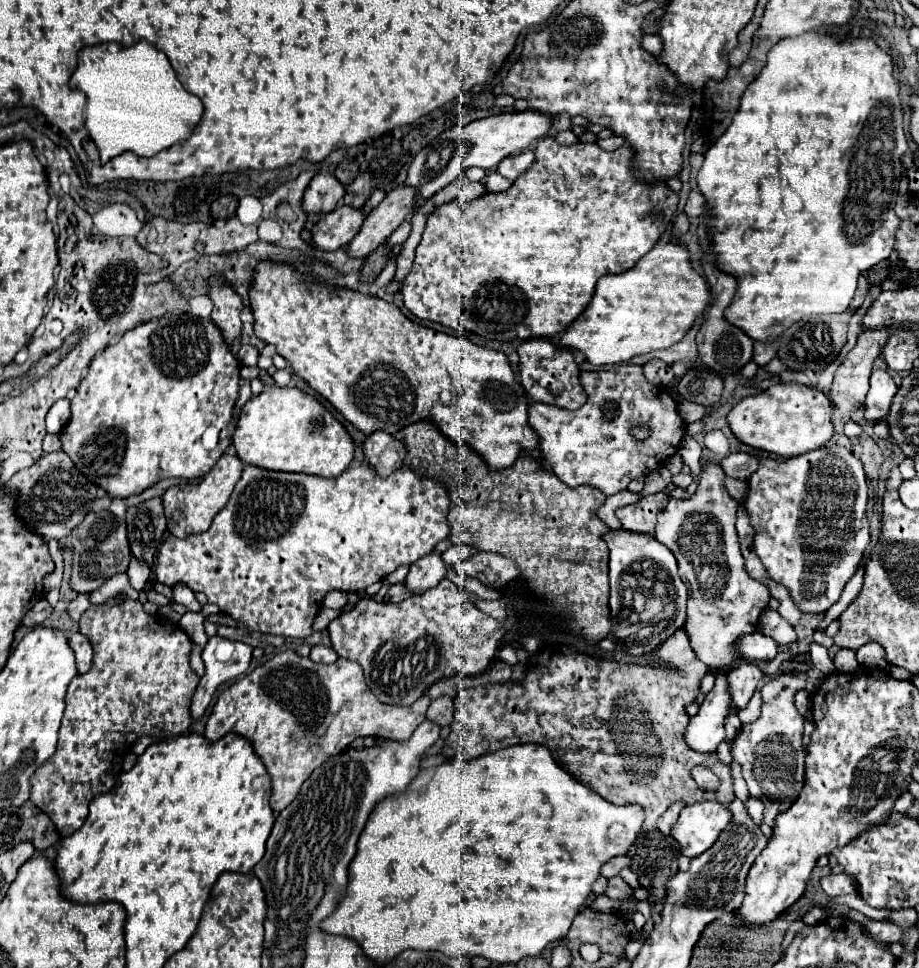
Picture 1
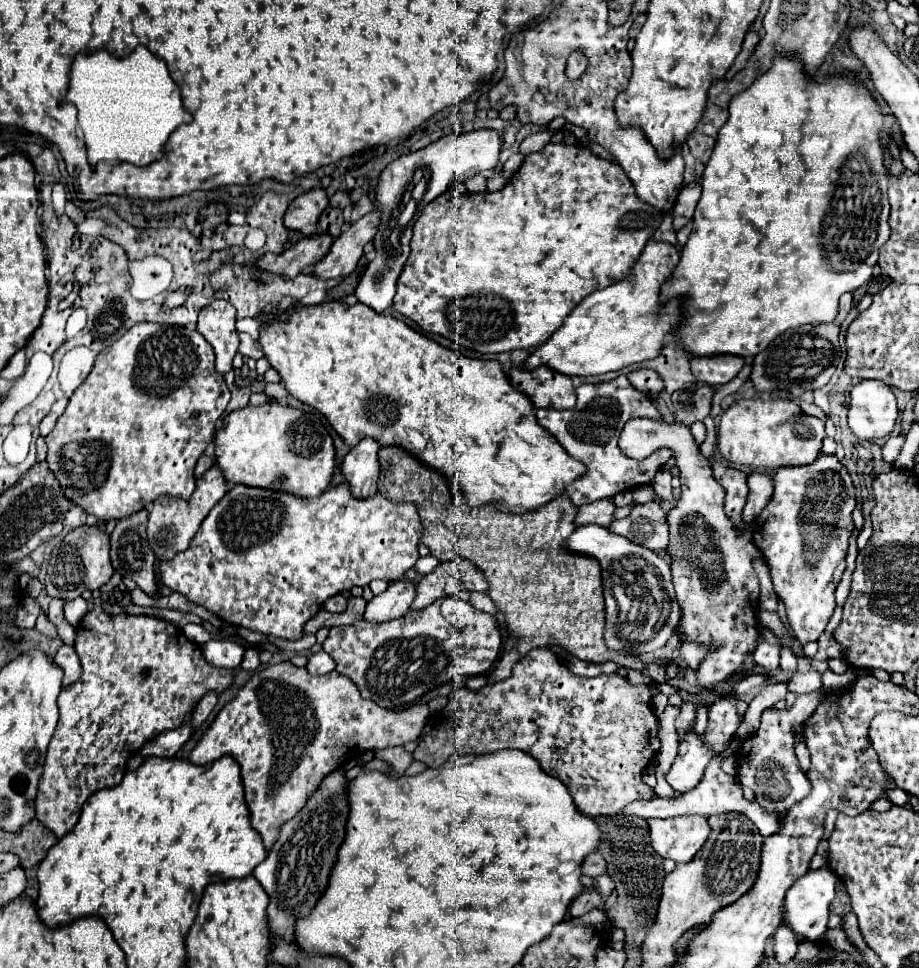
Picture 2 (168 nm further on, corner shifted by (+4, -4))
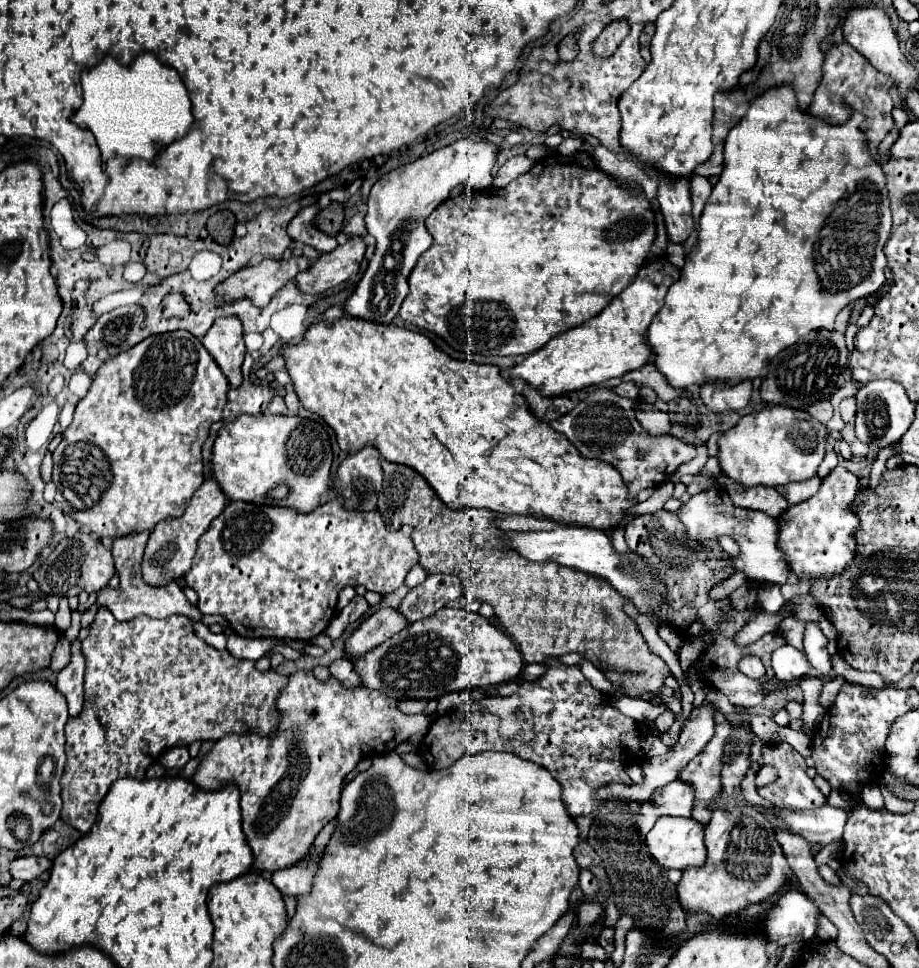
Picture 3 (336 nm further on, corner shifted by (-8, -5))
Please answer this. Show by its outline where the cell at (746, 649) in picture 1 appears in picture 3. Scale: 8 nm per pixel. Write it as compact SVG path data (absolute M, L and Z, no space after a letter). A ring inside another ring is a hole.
M783 645L777 651L773 651L773 671L779 681L789 683L789 681L809 677L811 667L803 651L791 645Z

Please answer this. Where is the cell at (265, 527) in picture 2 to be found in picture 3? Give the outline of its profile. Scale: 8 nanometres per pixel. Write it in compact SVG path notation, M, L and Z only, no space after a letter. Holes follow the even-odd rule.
M339 497L319 505L309 515L289 511L287 507L257 507L253 503L231 501L199 539L185 583L197 591L201 613L223 615L241 637L311 641L333 619L337 595L343 587L363 585L369 591L387 595L403 585L405 575L417 563L411 531L407 525L399 531L389 531L377 511L345 511Z

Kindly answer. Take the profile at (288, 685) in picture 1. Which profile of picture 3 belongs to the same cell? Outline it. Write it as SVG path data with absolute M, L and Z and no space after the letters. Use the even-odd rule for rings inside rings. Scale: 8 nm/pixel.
M297 671L289 677L289 687L285 687L281 693L277 709L283 713L281 731L277 731L277 735L271 735L269 739L261 739L259 735L227 735L225 739L219 739L191 779L193 785L203 791L217 791L225 785L235 785L239 789L243 833L255 857L251 869L271 873L293 867L309 855L317 833L339 811L343 777L355 769L361 757L393 751L399 743L407 741L415 733L425 731L431 723L431 717L427 715L401 713L397 701L381 691L367 687L345 689L335 677L323 683L317 681L311 671Z

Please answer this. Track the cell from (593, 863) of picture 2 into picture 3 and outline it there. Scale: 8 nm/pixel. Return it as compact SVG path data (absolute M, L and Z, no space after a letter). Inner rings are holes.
M587 841L577 843L577 847L573 849L573 857L575 857L577 865L583 869L587 869L589 865L599 865L599 861L601 861L599 855L593 851L593 847Z

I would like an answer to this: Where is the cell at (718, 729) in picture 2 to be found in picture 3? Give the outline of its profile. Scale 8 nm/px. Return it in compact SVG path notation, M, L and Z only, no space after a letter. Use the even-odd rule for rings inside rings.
M717 713L715 715L715 735L713 735L713 739L677 775L679 781L691 785L693 791L695 791L691 817L695 821L699 821L701 825L709 823L709 819L711 819L709 803L713 803L713 799L721 791L721 755L723 755L725 739L729 735L731 735L731 723L723 717L723 713Z

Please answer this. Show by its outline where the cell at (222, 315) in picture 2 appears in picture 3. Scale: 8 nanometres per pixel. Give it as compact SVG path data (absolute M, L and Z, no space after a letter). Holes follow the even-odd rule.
M221 317L213 323L207 335L201 339L205 349L211 353L223 375L227 377L231 387L239 387L243 383L241 365L245 357L245 343L241 321L237 317Z

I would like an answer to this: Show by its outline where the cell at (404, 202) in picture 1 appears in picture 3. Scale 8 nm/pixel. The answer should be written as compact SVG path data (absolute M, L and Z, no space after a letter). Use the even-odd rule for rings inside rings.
M351 237L345 245L339 245L331 253L319 255L319 259L303 273L295 277L297 289L301 293L317 295L331 287L347 281L359 271L359 263L365 255L365 241L361 237Z

